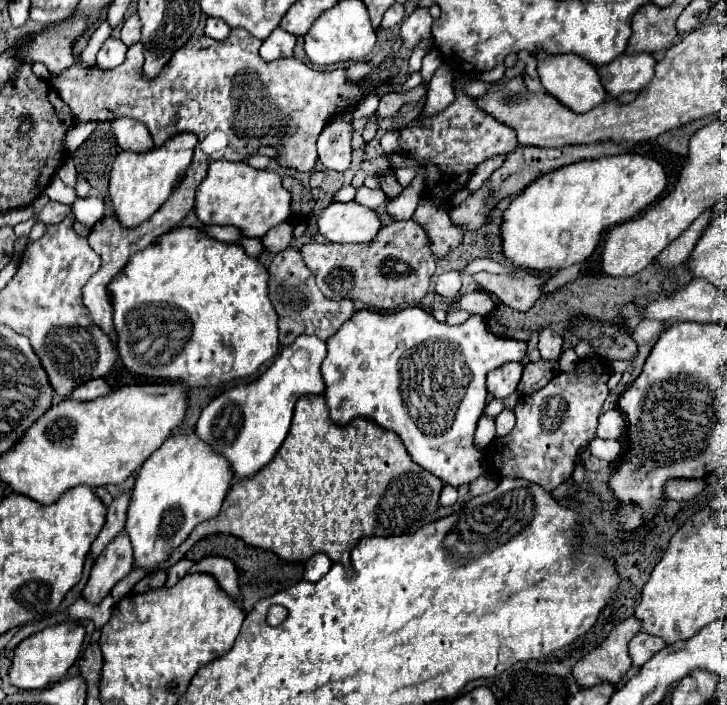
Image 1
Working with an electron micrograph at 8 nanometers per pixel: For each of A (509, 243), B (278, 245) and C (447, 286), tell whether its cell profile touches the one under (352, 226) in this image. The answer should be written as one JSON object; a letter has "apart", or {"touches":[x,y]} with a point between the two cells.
{"A":"apart","B":"apart","C":"apart"}

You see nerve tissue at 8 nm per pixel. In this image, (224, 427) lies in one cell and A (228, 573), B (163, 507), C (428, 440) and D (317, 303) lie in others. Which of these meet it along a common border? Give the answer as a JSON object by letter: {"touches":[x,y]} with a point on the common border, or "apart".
{"A":"apart","B":{"touches":[216,453]},"C":{"touches":[320,367]},"D":{"touches":[305,335]}}

